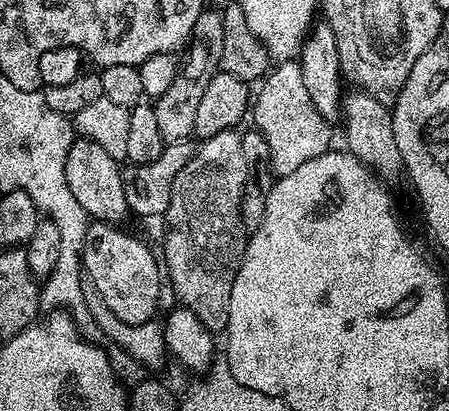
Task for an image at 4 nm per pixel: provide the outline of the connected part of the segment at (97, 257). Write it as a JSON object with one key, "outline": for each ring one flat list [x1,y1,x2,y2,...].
{"outline":[[113,223,90,224,85,236,83,268,90,278,109,285,107,304,116,317,127,323,147,323,158,316,157,304,161,301,163,269,159,257,143,242]]}

